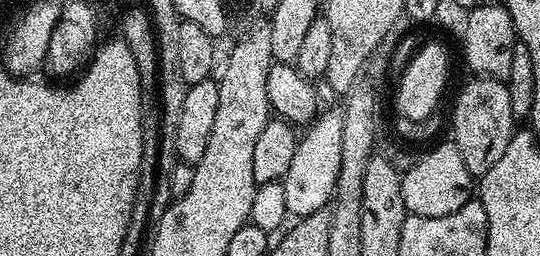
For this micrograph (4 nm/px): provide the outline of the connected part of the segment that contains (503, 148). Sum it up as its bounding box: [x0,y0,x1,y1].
[452,78,515,177]

